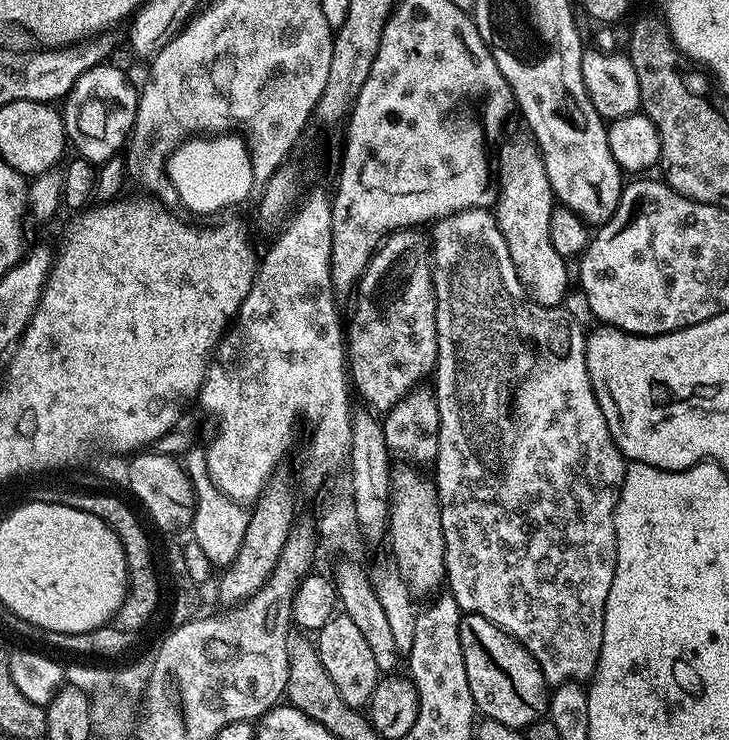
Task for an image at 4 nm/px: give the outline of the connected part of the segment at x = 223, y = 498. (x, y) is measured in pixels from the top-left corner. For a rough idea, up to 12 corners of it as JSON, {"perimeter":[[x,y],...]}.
{"perimeter":[[194,446],[184,468],[196,494],[193,539],[215,567],[232,564],[250,514],[212,483]]}

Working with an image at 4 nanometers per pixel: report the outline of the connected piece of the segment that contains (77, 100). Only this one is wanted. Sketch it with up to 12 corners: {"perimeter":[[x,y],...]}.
{"perimeter":[[111,62],[62,101],[75,155],[107,163],[131,137],[140,98]]}

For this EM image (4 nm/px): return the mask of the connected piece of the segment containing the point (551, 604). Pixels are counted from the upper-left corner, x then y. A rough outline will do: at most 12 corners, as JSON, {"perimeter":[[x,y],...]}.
{"perimeter":[[488,208],[431,225],[447,591],[588,682],[626,457]]}

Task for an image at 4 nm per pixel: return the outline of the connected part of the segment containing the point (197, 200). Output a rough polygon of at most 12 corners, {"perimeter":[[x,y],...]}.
{"perimeter":[[235,133],[191,137],[165,164],[183,206],[214,214],[254,190]]}

